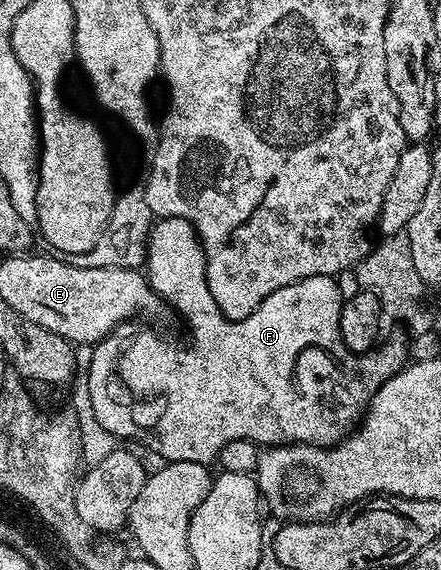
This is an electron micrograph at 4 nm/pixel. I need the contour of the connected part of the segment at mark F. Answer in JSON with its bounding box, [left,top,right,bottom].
[89,217,409,466]

